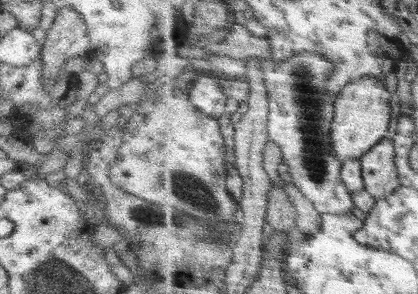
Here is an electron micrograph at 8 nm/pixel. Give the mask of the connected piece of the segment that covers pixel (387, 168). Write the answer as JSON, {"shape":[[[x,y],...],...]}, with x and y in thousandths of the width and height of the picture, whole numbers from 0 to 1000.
{"shape":[[[914,473],[866,544],[876,646],[902,677],[916,677],[962,633],[950,561],[947,480]]]}

